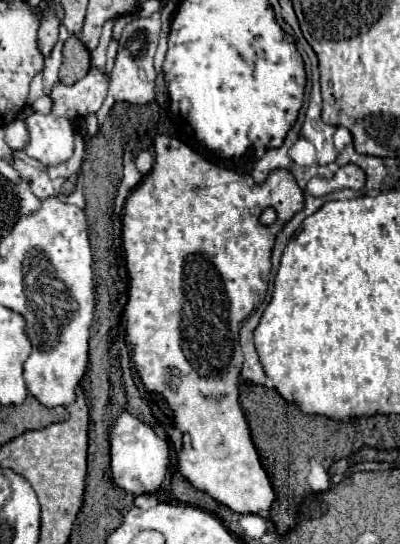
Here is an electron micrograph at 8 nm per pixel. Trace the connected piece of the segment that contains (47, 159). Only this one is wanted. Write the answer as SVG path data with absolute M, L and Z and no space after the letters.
M33 113L25 119L29 143L21 149L45 167L53 167L71 159L75 151L75 129L69 119Z

